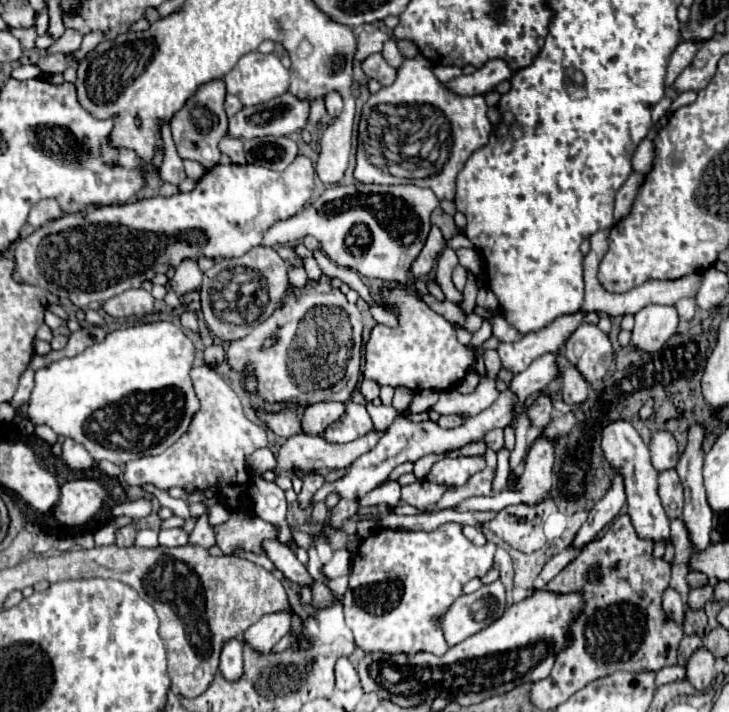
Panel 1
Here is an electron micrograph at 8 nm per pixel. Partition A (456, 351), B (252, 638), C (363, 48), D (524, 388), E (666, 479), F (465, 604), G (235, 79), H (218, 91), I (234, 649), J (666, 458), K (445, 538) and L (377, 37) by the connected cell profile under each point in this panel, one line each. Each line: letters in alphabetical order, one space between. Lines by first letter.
A
B
C L
D
E
F
G
H
I
J
K

